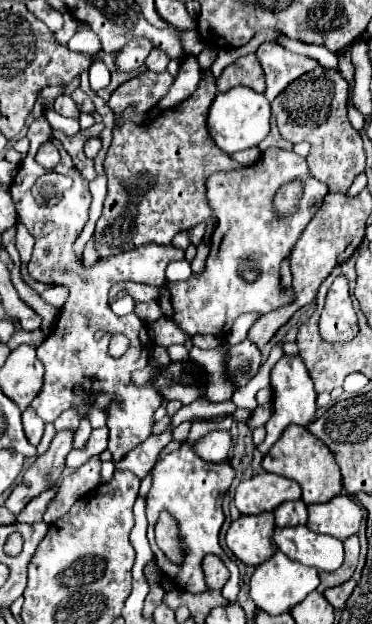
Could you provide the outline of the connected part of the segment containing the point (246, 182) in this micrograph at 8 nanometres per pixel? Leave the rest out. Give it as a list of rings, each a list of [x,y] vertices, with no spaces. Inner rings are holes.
[[[277,147],[265,149],[261,153],[261,159],[251,167],[241,167],[237,171],[219,171],[219,173],[211,175],[207,179],[207,205],[211,207],[211,211],[217,219],[217,225],[211,235],[211,251],[209,251],[207,263],[201,273],[191,273],[191,277],[185,281],[177,281],[177,283],[165,281],[159,287],[157,305],[163,313],[163,317],[173,319],[177,323],[177,327],[189,335],[215,335],[219,339],[225,339],[229,335],[231,323],[237,319],[237,315],[243,315],[243,313],[265,315],[283,305],[289,305],[295,299],[295,293],[291,287],[287,287],[287,289],[281,287],[281,271],[279,271],[281,261],[289,257],[289,253],[293,251],[301,233],[305,231],[307,223],[313,219],[315,213],[319,211],[319,207],[323,205],[323,199],[327,193],[329,193],[329,189],[323,183],[309,177],[305,157],[299,157],[293,151],[285,151],[285,149],[277,149]],[[295,177],[299,177],[304,184],[303,195],[297,211],[291,217],[277,217],[269,207],[271,193],[275,193],[281,183],[287,183],[289,179],[295,179]]]

